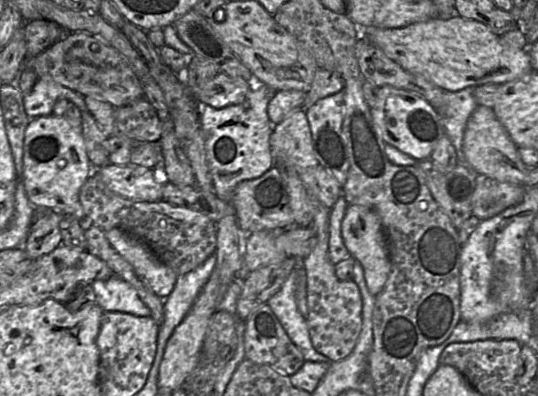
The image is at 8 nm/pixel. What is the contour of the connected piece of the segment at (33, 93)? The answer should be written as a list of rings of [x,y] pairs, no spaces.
[[[40,77],[32,90],[23,95],[25,112],[31,119],[50,115],[55,102],[60,98],[76,104],[81,111],[88,110],[83,95],[50,77]]]

